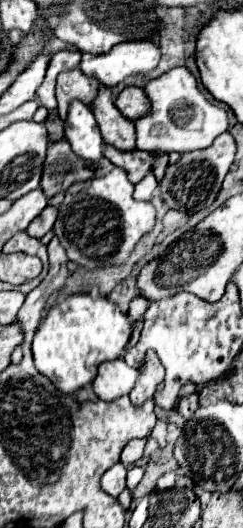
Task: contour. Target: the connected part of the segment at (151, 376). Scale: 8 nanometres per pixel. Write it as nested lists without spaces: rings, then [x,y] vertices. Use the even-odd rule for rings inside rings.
[[[148,350],[146,354],[146,366],[142,366],[142,374],[134,386],[134,390],[130,392],[130,400],[134,402],[134,406],[142,406],[148,398],[154,396],[156,388],[160,382],[164,382],[164,368],[162,364],[158,364],[156,352]]]

